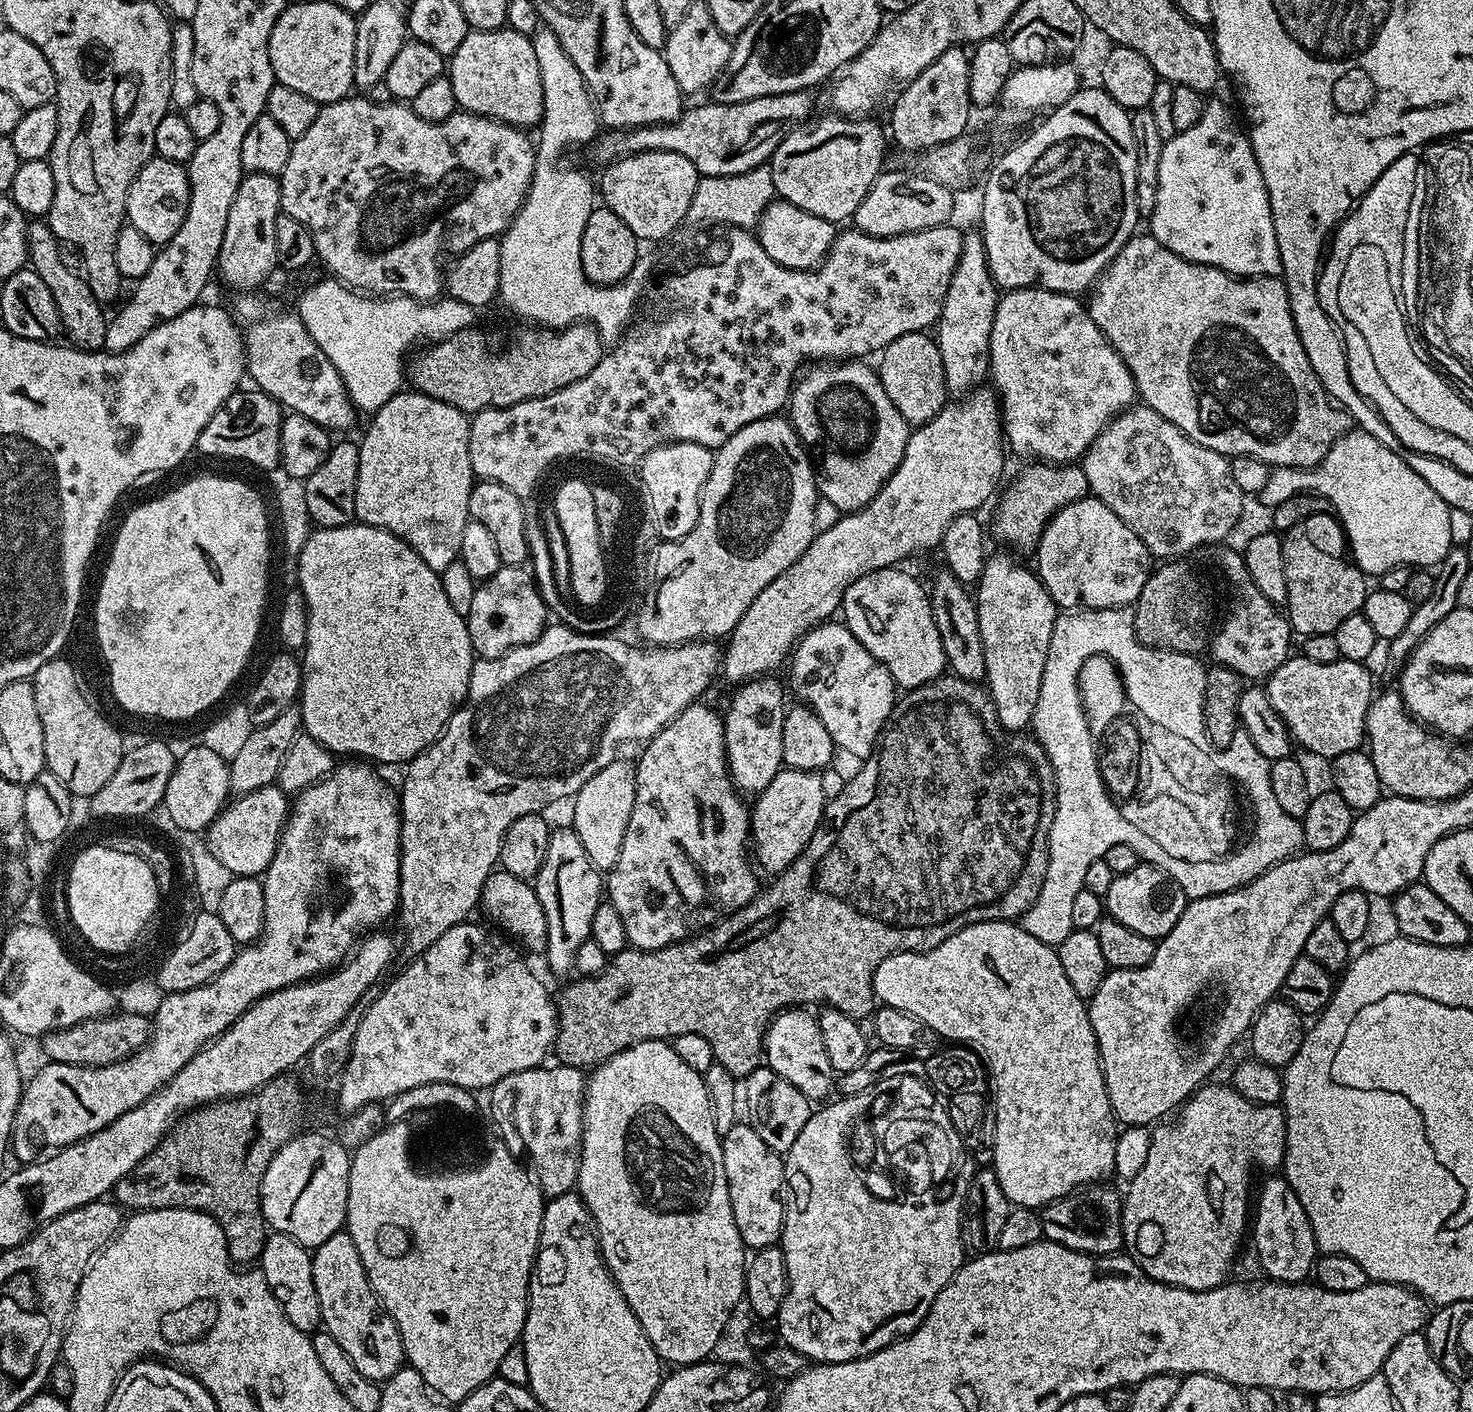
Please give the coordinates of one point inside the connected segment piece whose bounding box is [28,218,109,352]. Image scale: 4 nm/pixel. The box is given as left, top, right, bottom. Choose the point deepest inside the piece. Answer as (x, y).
(82, 318)

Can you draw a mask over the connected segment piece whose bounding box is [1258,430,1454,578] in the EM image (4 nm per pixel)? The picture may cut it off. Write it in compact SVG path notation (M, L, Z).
M1359 430L1345 432L1312 468L1273 467L1266 478L1266 486L1262 486L1258 493L1258 500L1265 504L1265 509L1271 510L1301 494L1321 496L1330 505L1331 511L1343 527L1351 559L1356 567L1369 577L1379 578L1386 570L1394 570L1394 566L1403 564L1411 564L1420 570L1439 566L1454 547L1453 509L1449 508L1446 502L1442 502L1442 498L1438 498L1438 494L1434 494L1430 485L1422 482L1422 478L1418 478L1418 474L1414 474L1414 470L1410 470L1406 462L1402 462L1399 452L1382 446L1382 442L1374 438L1374 434Z

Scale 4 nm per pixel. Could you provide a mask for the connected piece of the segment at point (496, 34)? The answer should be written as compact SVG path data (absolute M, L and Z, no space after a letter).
M510 27L498 30L469 31L466 38L458 46L456 53L450 57L446 75L454 86L454 98L463 111L472 112L475 116L485 116L491 120L501 120L521 130L531 129L539 125L544 118L544 91L542 90L542 74L538 70L538 57L534 55L532 36L518 34L518 30Z

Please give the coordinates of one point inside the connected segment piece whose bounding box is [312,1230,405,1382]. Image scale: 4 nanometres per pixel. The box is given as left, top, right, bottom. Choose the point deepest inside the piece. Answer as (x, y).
(349, 1311)

